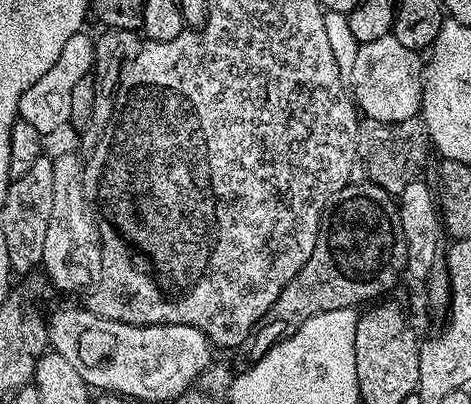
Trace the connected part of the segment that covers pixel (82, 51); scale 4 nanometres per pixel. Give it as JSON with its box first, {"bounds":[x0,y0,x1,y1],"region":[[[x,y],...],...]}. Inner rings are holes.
{"bounds":[19,32,96,136],"region":[[[81,32],[70,36],[66,40],[66,45],[62,47],[62,56],[54,60],[54,68],[38,80],[20,97],[19,117],[25,122],[34,124],[34,128],[41,136],[48,136],[55,130],[67,127],[70,123],[70,99],[74,96],[74,87],[78,85],[78,80],[89,77],[93,73],[96,64],[96,43],[93,35],[88,32]]]}

